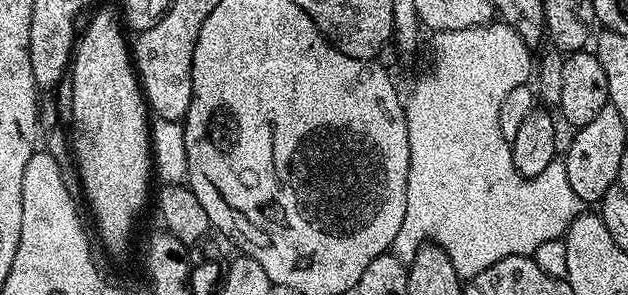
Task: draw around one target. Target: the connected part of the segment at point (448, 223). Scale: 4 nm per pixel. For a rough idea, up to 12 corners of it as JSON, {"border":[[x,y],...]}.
{"border":[[504,22],[438,32],[404,101],[408,266],[468,278],[560,241],[564,159],[499,130],[535,56]]}

